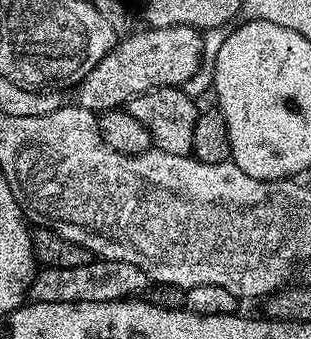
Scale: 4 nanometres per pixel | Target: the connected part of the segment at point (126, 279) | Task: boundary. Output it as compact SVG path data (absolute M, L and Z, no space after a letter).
M93 258L85 266L40 267L31 283L29 296L34 302L113 302L142 297L147 287L148 278L141 270L137 270L137 266L129 266L129 262Z

